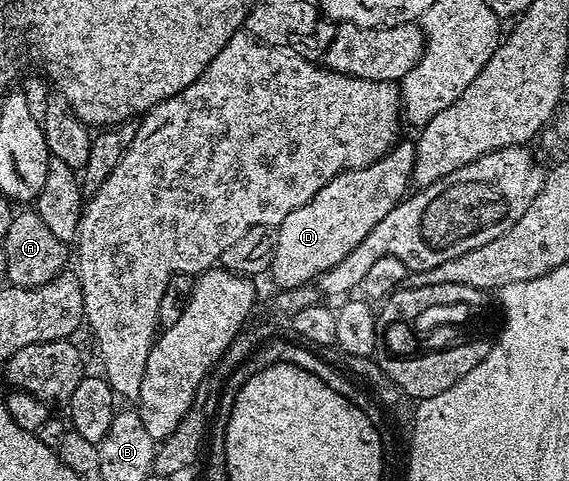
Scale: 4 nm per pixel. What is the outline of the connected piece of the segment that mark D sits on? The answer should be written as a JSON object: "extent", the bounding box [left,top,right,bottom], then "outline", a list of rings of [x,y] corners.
{"extent":[269,142,416,289],"outline":[[[411,142],[403,143],[396,143],[395,147],[390,148],[380,160],[374,160],[363,168],[348,168],[338,172],[315,197],[305,202],[305,206],[293,210],[289,218],[285,218],[277,225],[275,253],[269,276],[279,283],[280,289],[300,288],[303,284],[312,283],[321,273],[329,270],[329,266],[337,266],[337,262],[341,262],[341,258],[345,258],[345,254],[349,254],[353,246],[358,246],[361,238],[365,238],[365,234],[369,234],[373,226],[377,226],[377,222],[381,222],[381,218],[385,218],[385,214],[389,214],[389,210],[397,207],[400,200],[408,195],[416,145]]]}

